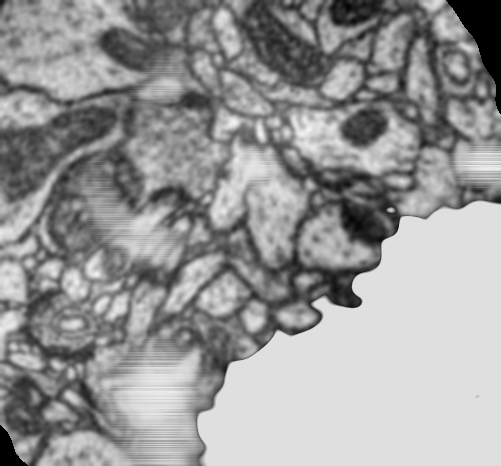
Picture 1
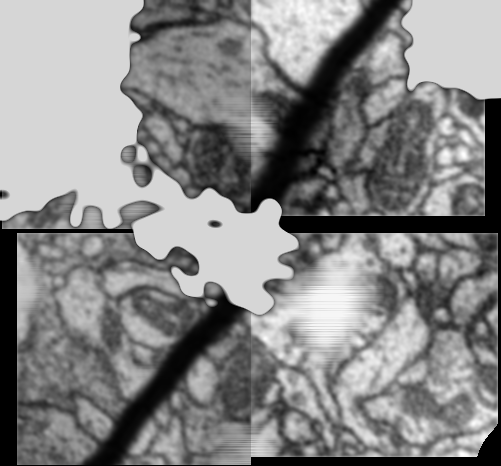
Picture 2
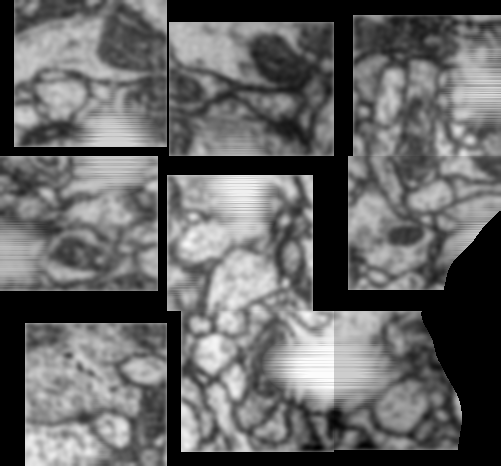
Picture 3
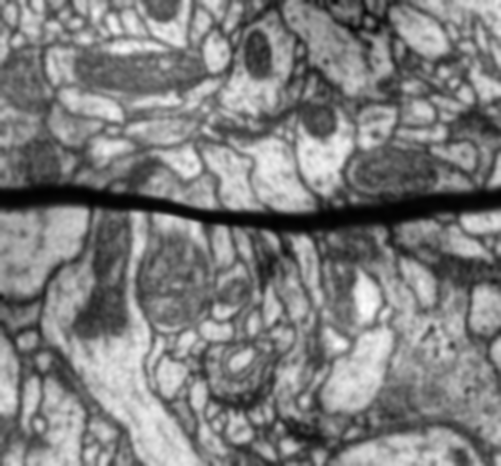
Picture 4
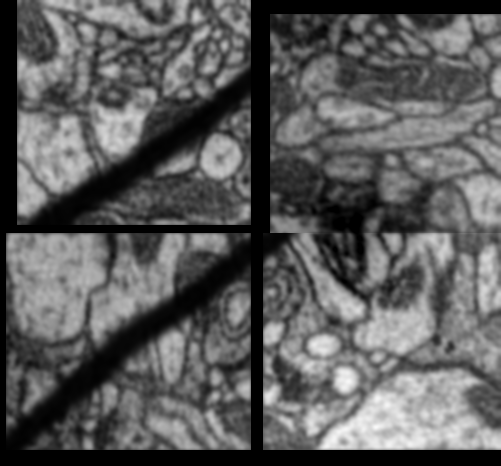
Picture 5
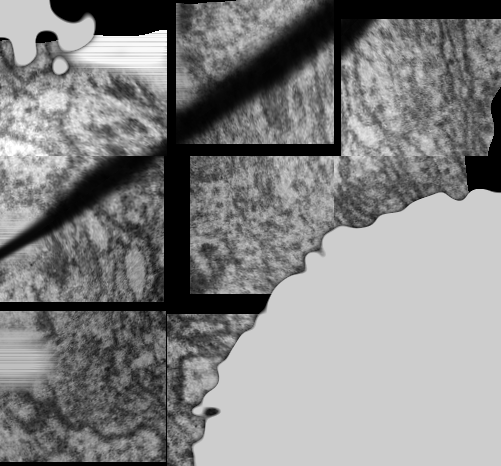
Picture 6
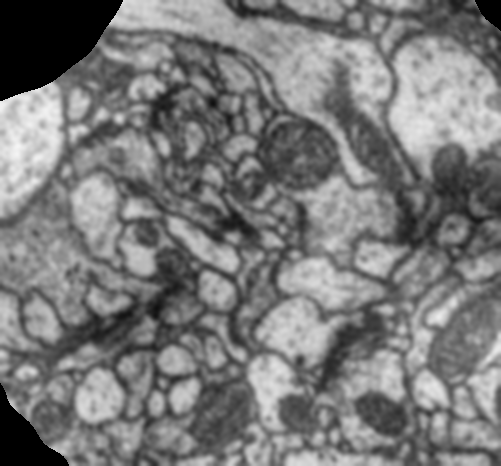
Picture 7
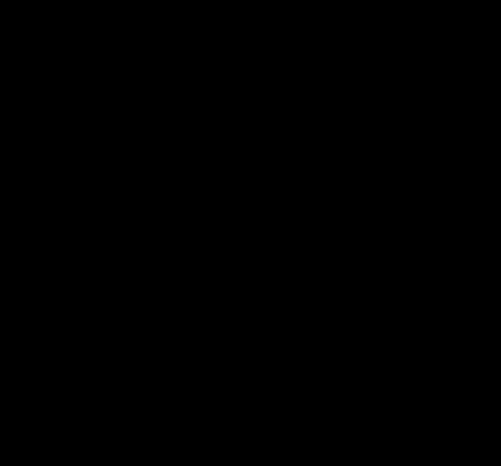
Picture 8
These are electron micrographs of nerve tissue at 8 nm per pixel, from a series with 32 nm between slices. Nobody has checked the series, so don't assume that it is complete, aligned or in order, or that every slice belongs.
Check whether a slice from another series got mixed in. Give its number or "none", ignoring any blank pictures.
6

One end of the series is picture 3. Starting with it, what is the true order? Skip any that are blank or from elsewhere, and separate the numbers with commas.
3, 1, 4, 7, 2, 5

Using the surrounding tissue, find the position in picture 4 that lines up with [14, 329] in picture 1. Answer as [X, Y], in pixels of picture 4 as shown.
[205, 404]

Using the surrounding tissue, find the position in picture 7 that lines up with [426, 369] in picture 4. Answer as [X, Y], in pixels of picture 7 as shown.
[54, 248]

